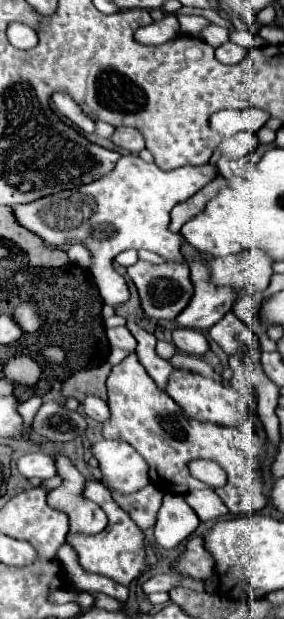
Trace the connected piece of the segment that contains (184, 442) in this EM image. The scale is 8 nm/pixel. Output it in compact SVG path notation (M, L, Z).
M130 352L116 364L106 380L110 418L102 424L102 436L108 440L128 442L150 466L150 482L164 494L188 494L196 488L206 488L204 482L190 478L188 462L194 458L210 458L218 462L228 482L216 488L216 494L234 515L258 512L266 506L268 498L262 494L264 487L262 463L266 453L266 440L256 434L242 434L236 428L198 422L174 404L174 400L160 390L154 380L144 372L136 354Z

